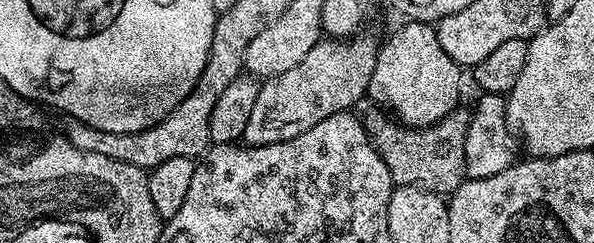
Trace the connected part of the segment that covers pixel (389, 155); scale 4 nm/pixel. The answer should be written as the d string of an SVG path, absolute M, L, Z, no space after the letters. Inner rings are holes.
M458 106L454 112L447 114L438 124L426 128L406 128L400 120L394 118L388 111L373 110L363 116L365 132L369 136L369 143L381 155L383 162L387 162L387 170L391 174L394 185L406 188L415 186L428 192L435 192L439 196L448 197L465 180L465 135L469 125L470 109Z

